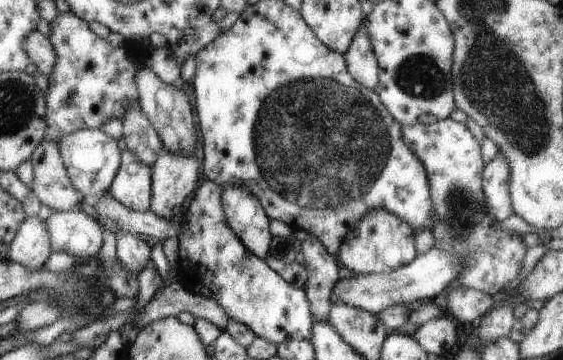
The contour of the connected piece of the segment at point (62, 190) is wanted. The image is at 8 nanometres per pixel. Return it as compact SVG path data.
M46 139L40 141L28 160L33 167L33 178L27 186L36 195L43 210L68 212L80 209L82 193L72 187L57 143Z

